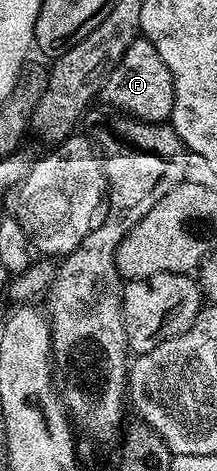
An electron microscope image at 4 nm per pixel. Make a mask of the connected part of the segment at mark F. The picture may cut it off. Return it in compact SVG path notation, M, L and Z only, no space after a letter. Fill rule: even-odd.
M138 36L122 55L122 59L110 71L104 81L102 97L105 97L111 108L137 117L140 121L155 121L164 123L172 116L174 107L174 81L170 75L170 67L162 63L162 55L154 51L154 43L147 41L144 36Z

